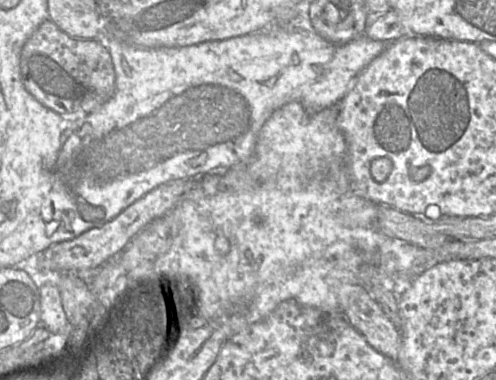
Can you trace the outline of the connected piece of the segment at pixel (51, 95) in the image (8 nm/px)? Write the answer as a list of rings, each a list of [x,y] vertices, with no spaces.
[[[50,19],[44,21],[24,44],[20,72],[26,90],[57,113],[93,111],[106,103],[116,88],[113,62],[102,38],[72,37]]]

